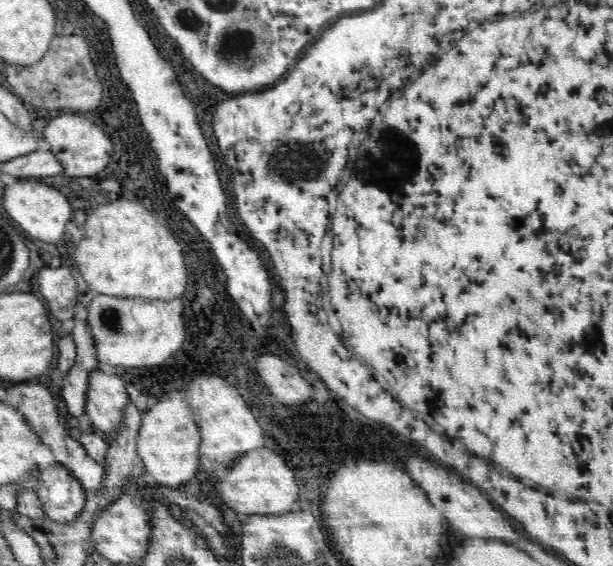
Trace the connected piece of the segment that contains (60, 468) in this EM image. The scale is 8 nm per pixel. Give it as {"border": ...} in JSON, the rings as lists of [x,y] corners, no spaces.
{"border":[[[56,463],[40,471],[40,484],[36,488],[40,494],[40,500],[44,502],[44,508],[48,517],[61,524],[67,524],[82,517],[86,509],[89,492],[82,485],[83,482],[77,479],[66,466]]]}

